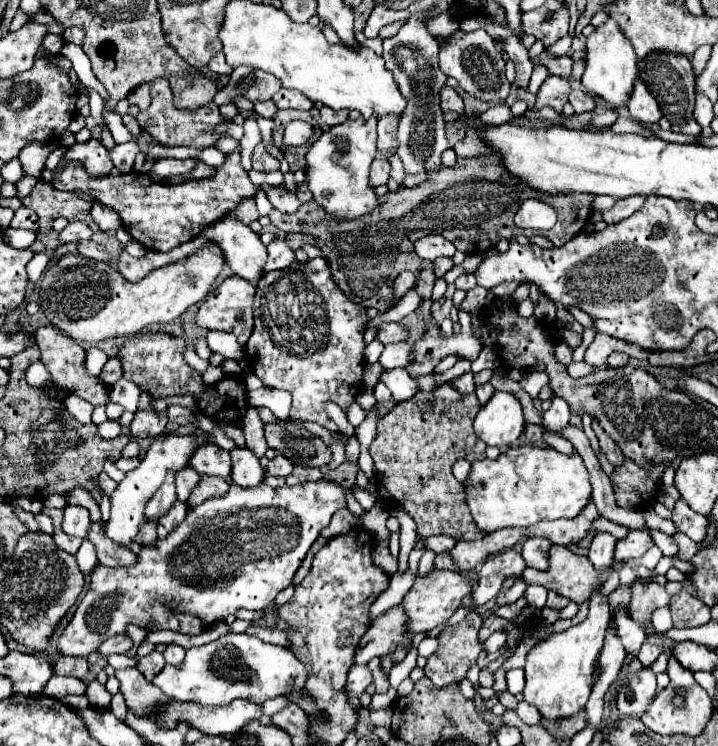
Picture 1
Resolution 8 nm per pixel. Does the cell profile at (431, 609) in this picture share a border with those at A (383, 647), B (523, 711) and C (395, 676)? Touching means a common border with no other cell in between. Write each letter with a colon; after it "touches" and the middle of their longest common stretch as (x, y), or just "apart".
A: touches (406, 619)
B: apart
C: touches (420, 632)

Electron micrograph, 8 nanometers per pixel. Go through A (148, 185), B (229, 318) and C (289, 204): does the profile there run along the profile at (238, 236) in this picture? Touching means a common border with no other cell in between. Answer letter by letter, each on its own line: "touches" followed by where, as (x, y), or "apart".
A: touches (213, 223)
B: touches (244, 279)
C: apart

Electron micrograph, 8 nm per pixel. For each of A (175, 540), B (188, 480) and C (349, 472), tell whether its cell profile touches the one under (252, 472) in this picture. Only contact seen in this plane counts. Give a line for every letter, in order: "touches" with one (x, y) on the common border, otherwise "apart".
A: touches (245, 486)
B: apart
C: apart

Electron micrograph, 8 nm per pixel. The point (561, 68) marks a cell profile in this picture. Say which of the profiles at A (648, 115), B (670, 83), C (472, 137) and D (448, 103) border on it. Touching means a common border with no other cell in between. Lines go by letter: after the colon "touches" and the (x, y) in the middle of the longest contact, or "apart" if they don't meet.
A: apart
B: apart
C: apart
D: apart

